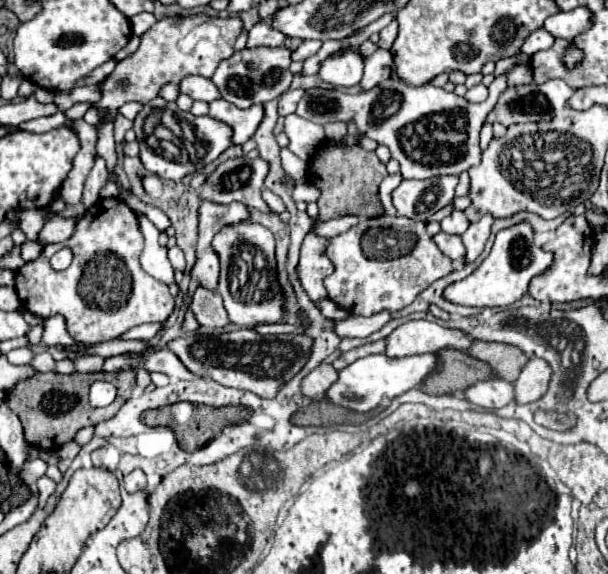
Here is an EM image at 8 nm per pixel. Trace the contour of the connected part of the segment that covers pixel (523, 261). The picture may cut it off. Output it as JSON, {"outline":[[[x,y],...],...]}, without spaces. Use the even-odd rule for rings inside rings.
{"outline":[[[527,223],[497,233],[489,257],[465,279],[451,283],[443,297],[455,305],[469,307],[507,307],[527,293],[529,281],[553,263],[553,255],[533,243],[533,229]]]}

